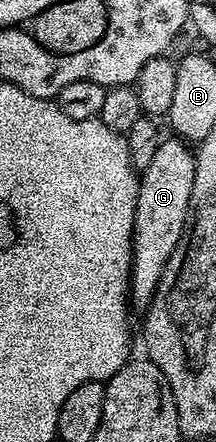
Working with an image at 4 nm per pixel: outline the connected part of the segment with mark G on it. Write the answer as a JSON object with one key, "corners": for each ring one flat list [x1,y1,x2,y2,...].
{"corners":[[181,138,169,139,159,143,152,162,148,162,138,181,134,262,130,266,130,299,135,305,149,305,154,297,160,274,164,274,164,266,168,258,172,258,172,250,176,250,182,232,186,229,186,219,190,216,195,153,187,141]]}

